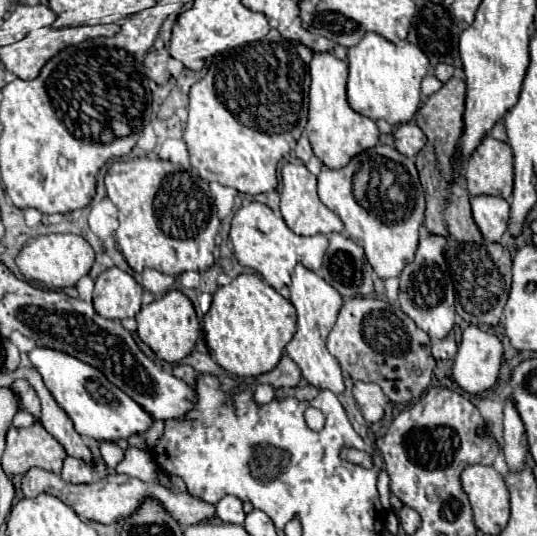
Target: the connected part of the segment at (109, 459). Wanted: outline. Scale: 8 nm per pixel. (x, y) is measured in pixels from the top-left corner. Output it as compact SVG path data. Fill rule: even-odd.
M101 441L99 443L99 451L101 451L101 457L105 459L105 463L109 467L115 467L121 461L121 457L123 457L123 451L111 441Z

